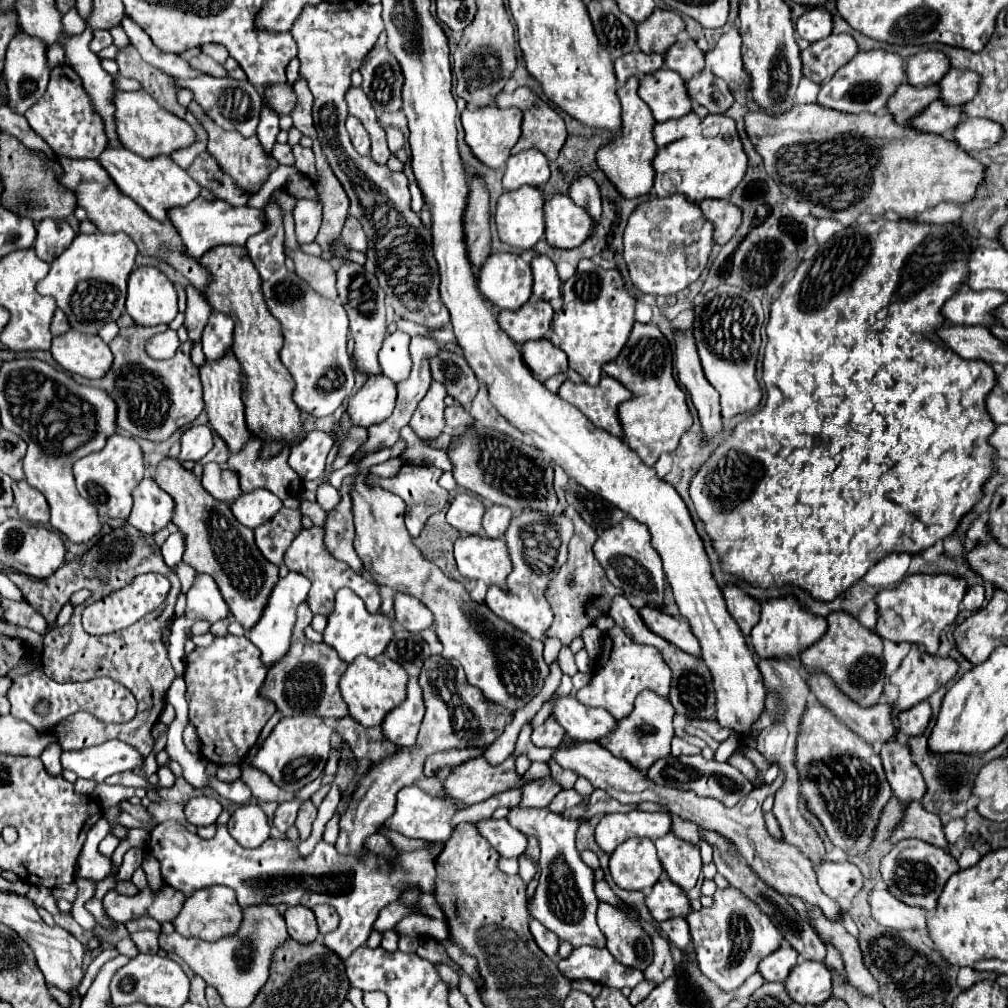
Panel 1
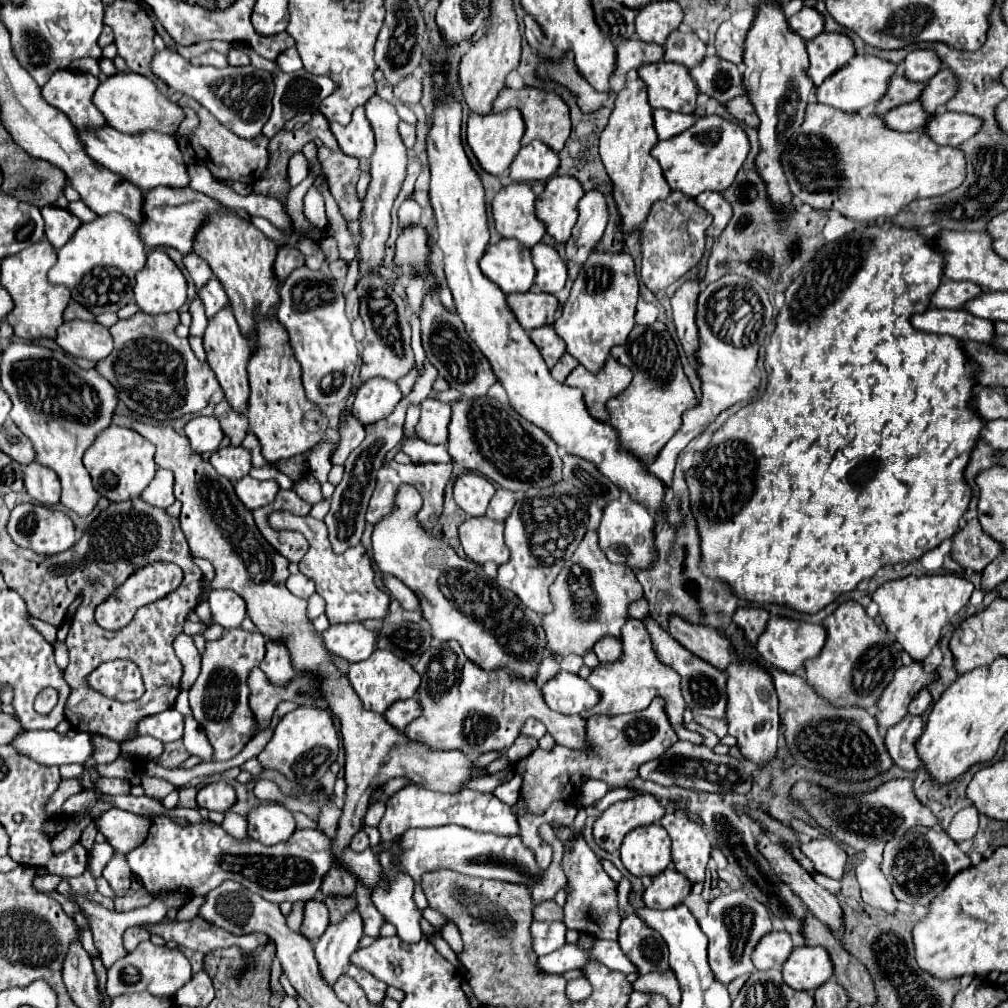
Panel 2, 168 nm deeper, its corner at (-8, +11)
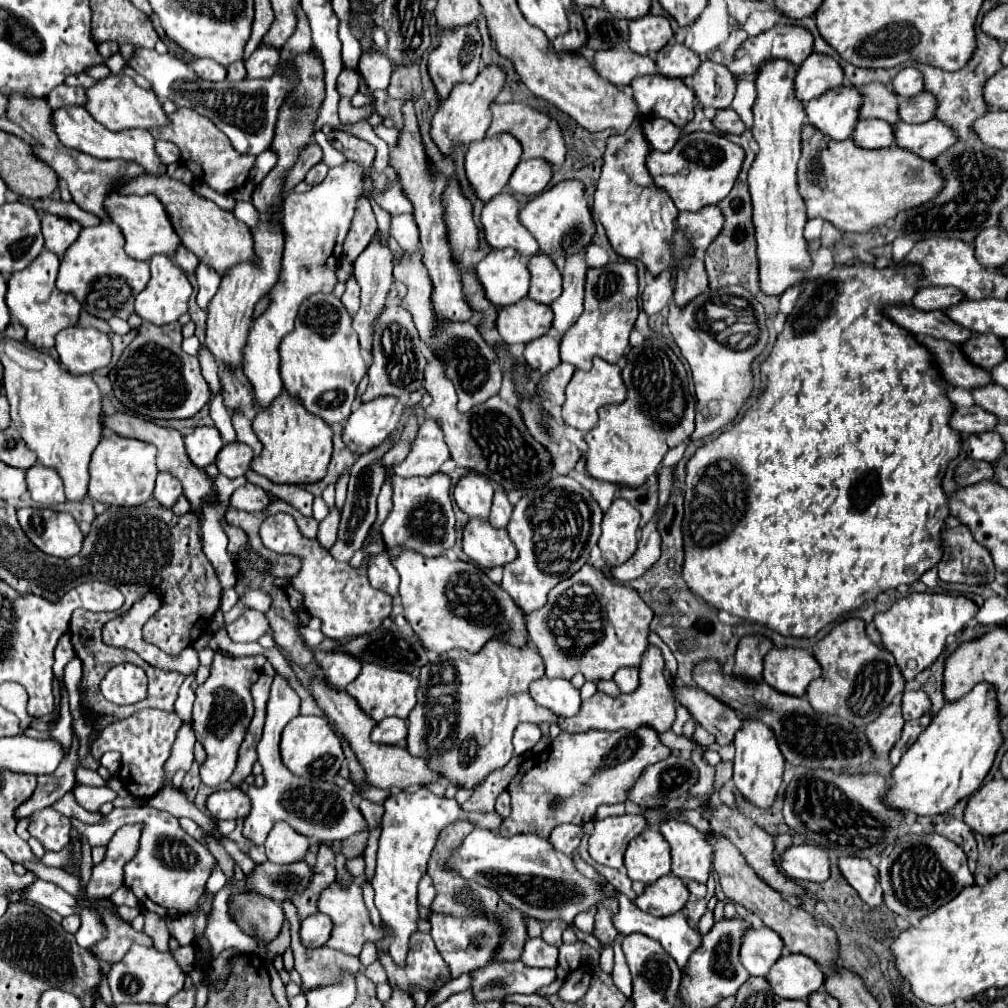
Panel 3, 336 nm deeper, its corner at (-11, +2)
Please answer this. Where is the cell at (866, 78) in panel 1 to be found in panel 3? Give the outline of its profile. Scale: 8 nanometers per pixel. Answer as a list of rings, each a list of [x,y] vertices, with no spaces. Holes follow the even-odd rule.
[[[846,83],[840,89],[832,89],[806,103],[806,115],[810,125],[818,127],[828,137],[840,141],[852,137],[856,121],[860,121],[862,105],[860,89]]]

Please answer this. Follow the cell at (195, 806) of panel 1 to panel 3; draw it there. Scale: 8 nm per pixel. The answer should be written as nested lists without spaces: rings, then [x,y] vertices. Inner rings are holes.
[[[238,787],[212,793],[206,807],[214,819],[244,819],[250,813],[250,799]]]

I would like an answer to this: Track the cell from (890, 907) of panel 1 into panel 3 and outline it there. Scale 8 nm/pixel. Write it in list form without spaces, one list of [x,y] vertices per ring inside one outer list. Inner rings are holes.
[[[840,857],[838,867],[848,883],[858,891],[862,901],[870,907],[878,907],[884,903],[884,893],[880,889],[876,867],[868,859],[858,857]]]

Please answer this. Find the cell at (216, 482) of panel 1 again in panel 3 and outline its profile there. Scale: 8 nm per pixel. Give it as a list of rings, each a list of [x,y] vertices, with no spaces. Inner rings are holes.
[[[230,443],[230,445],[224,445],[224,449],[218,453],[216,461],[218,461],[218,471],[230,479],[234,477],[240,477],[240,475],[246,475],[252,465],[252,449],[248,449],[248,445],[242,445],[242,443]]]

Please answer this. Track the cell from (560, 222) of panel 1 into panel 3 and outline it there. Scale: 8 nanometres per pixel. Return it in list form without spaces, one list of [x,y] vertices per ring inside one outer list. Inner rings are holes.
[[[562,181],[552,189],[536,195],[526,207],[522,207],[518,219],[536,237],[540,251],[550,255],[552,259],[578,253],[592,241],[596,233],[592,215],[584,197],[584,185],[580,185],[580,181]]]

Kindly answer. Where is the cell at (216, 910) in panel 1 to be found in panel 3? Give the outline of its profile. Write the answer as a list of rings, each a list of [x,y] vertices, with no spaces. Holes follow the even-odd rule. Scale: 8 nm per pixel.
[[[234,893],[228,901],[228,915],[236,919],[238,927],[254,939],[264,939],[264,941],[274,941],[280,933],[280,925],[284,921],[284,911],[280,909],[278,903],[256,895],[256,893]]]

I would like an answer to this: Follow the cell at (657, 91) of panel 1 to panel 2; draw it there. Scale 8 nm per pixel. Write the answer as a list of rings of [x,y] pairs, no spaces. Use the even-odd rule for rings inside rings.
[[[657,62],[641,66],[637,72],[647,86],[651,108],[665,108],[683,114],[695,112],[697,86],[693,84],[693,78],[685,66],[673,62]]]

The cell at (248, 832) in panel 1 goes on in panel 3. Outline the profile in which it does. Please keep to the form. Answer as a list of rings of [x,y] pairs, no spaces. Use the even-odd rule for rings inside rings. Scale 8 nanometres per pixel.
[[[278,821],[264,843],[268,861],[278,865],[288,865],[304,859],[304,855],[308,853],[308,845],[308,839],[296,833],[286,821]]]

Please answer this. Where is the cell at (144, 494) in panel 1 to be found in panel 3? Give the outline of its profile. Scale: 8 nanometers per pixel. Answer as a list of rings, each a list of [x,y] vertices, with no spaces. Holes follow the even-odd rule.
[[[158,473],[156,479],[156,489],[154,489],[154,497],[160,501],[162,507],[170,509],[174,507],[174,503],[178,501],[178,497],[182,495],[182,485],[176,477],[172,477],[170,473]]]

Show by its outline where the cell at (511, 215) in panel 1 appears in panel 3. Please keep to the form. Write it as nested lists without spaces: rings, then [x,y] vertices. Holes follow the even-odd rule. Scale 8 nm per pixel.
[[[498,193],[492,201],[488,201],[482,211],[486,241],[494,249],[512,247],[524,257],[532,257],[538,253],[538,245],[532,233],[528,233],[528,229],[520,225],[518,213],[520,203],[510,193]]]

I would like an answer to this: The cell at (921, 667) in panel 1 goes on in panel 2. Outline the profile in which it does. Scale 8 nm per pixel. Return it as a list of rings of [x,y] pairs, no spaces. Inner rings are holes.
[[[911,662],[909,666],[901,666],[895,672],[893,682],[883,690],[877,702],[877,708],[879,708],[879,712],[875,714],[877,726],[887,730],[899,724],[899,720],[907,714],[907,706],[913,700],[913,696],[933,680],[935,680],[935,674],[925,672],[923,664]]]

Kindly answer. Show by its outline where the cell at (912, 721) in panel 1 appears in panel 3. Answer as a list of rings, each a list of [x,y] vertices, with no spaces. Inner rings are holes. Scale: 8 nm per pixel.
[[[906,691],[902,697],[902,713],[904,719],[920,719],[930,711],[930,699],[924,691]]]

